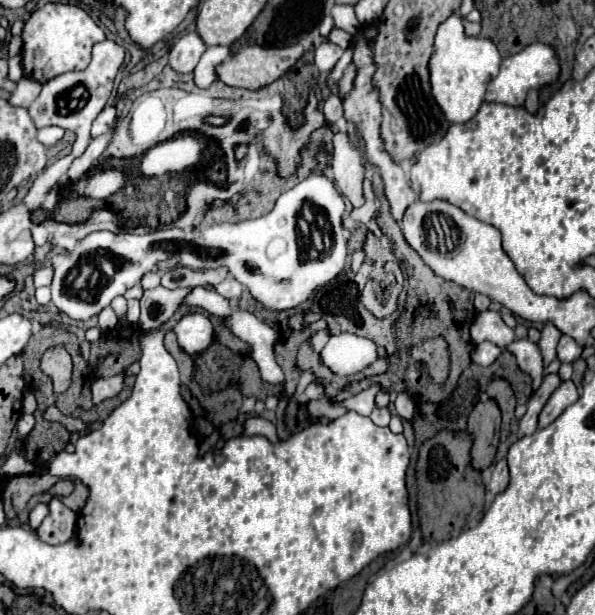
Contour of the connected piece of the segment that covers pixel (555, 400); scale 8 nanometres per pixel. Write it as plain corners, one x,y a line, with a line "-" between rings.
564,381
564,383
550,395
550,399
546,401
544,409
540,411
538,427
544,429
546,425
550,425
550,423
552,423
568,405
572,405
576,399
578,399
576,385
574,385
572,381

